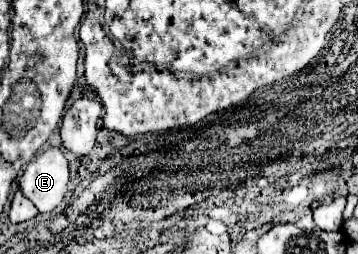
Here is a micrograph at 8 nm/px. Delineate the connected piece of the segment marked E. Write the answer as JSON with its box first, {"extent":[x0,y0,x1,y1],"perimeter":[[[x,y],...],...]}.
{"extent":[18,147,68,215],"perimeter":[[[48,147],[24,167],[18,185],[24,197],[36,205],[38,213],[46,215],[62,203],[68,179],[68,161],[62,149]]]}

